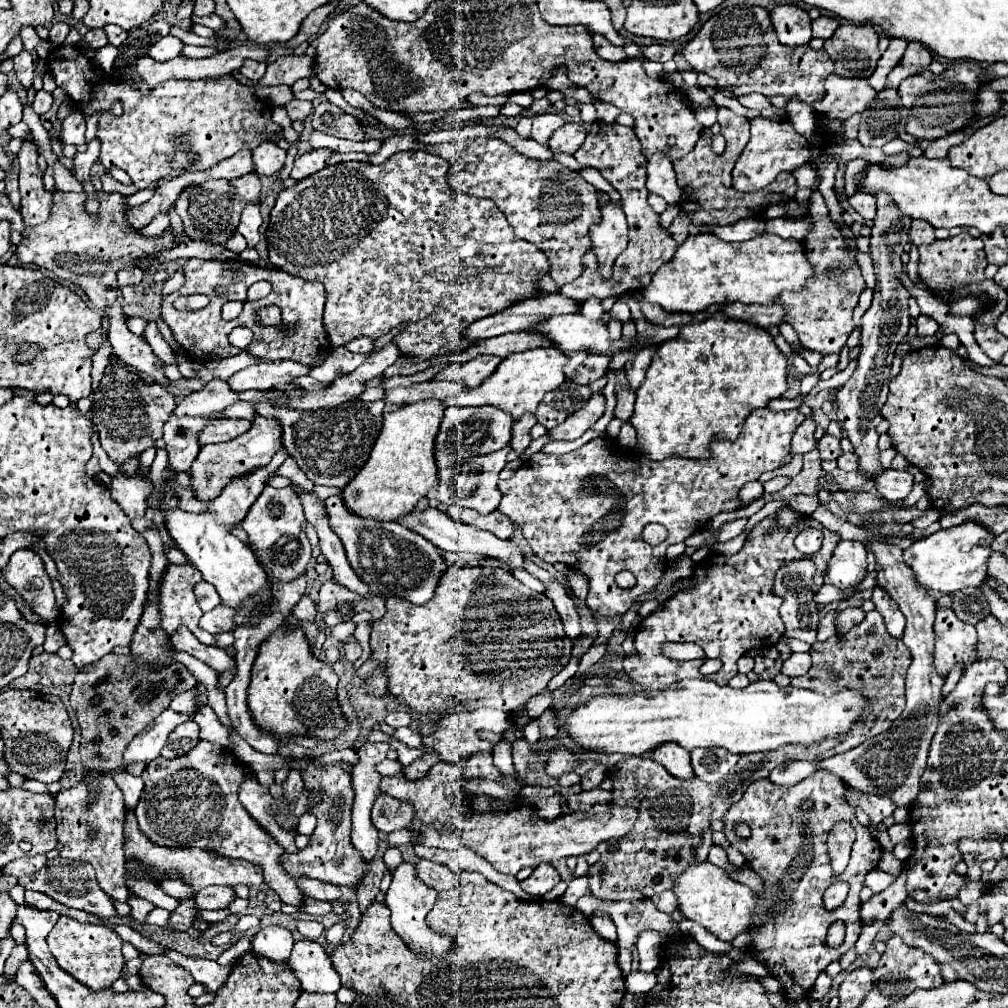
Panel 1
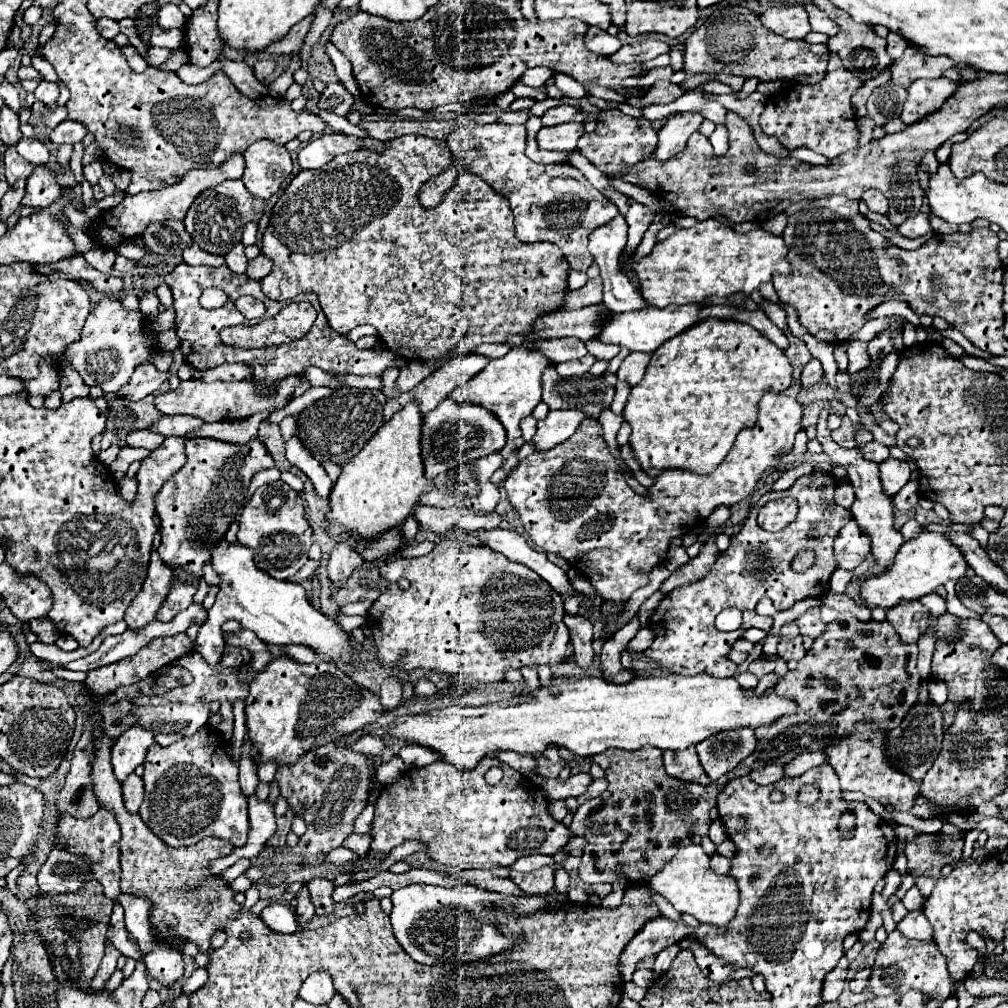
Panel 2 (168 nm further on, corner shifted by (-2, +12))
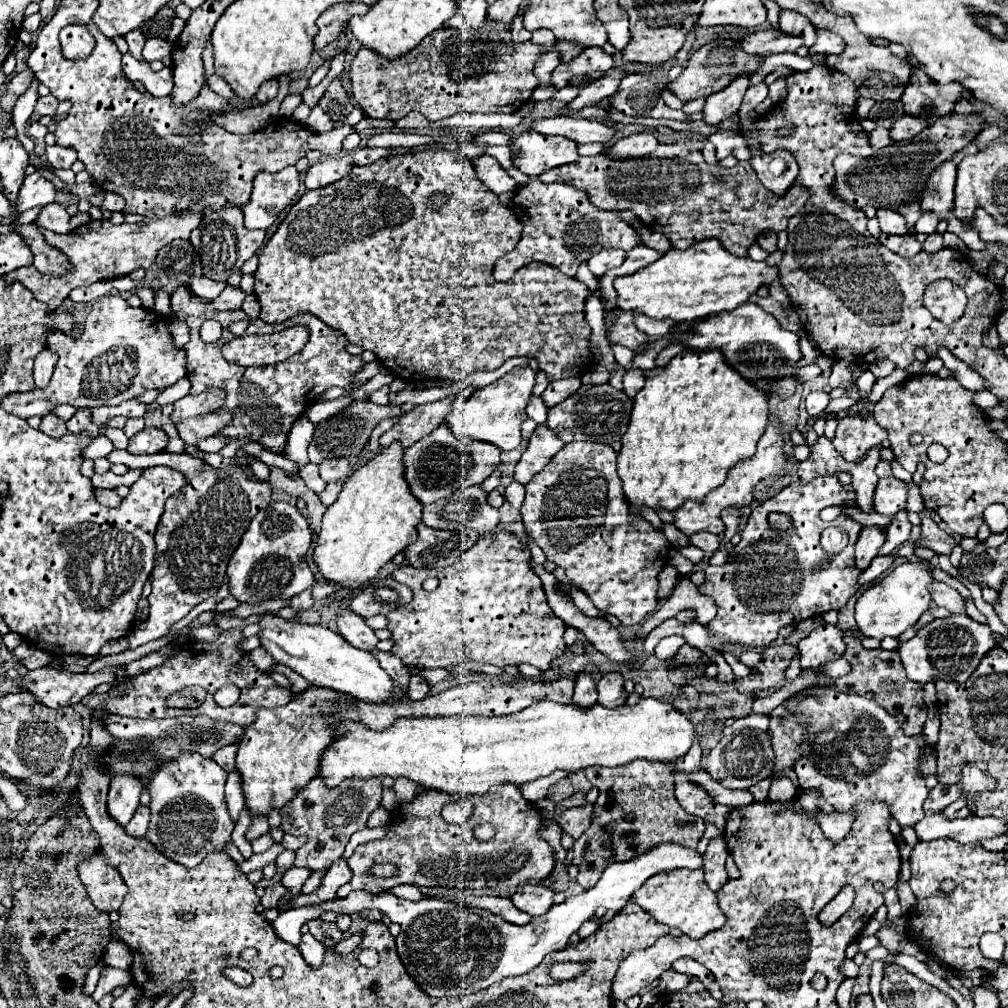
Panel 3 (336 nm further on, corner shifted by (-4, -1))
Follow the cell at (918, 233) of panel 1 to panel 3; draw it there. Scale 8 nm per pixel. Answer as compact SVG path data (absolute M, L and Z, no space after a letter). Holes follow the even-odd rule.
M881 233L879 241L891 249L893 253L899 253L901 257L913 257L921 251L921 243L915 239L915 233L907 233L907 235L887 235Z

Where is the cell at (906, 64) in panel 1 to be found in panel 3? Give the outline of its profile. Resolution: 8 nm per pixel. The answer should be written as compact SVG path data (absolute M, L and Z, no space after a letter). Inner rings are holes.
M917 71L907 83L901 101L905 103L905 113L909 115L939 117L953 111L953 105L961 97L961 91L963 87L957 81L939 85Z

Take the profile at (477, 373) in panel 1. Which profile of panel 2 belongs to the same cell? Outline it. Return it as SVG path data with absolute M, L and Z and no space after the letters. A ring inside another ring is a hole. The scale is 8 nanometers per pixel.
M477 354L459 356L459 358L453 358L453 360L445 362L437 372L433 372L429 378L425 378L413 390L403 392L399 398L387 400L385 410L383 410L383 422L387 422L397 410L401 410L409 402L417 402L421 414L431 412L457 386L463 386L465 382L469 382L487 364L489 364L489 358L477 356Z

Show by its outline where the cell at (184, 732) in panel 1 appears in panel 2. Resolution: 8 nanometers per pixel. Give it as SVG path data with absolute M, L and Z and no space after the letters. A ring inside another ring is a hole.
M173 704L173 706L145 706L137 708L137 726L151 730L155 742L169 746L185 736L195 734L209 720L209 704Z

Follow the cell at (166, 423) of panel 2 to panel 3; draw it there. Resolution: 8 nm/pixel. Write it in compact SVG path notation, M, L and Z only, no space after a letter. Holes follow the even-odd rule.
M143 429L139 435L133 435L129 439L127 451L131 453L159 453L165 451L169 443L169 435L163 429Z

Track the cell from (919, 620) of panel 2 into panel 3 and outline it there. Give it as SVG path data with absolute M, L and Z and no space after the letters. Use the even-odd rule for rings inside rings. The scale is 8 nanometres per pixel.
M949 615L929 623L913 639L901 641L897 653L907 671L907 677L923 685L927 681L937 681L945 677L965 681L979 665L979 659L995 645L997 641L991 637L991 629L987 623L973 621L969 615Z

